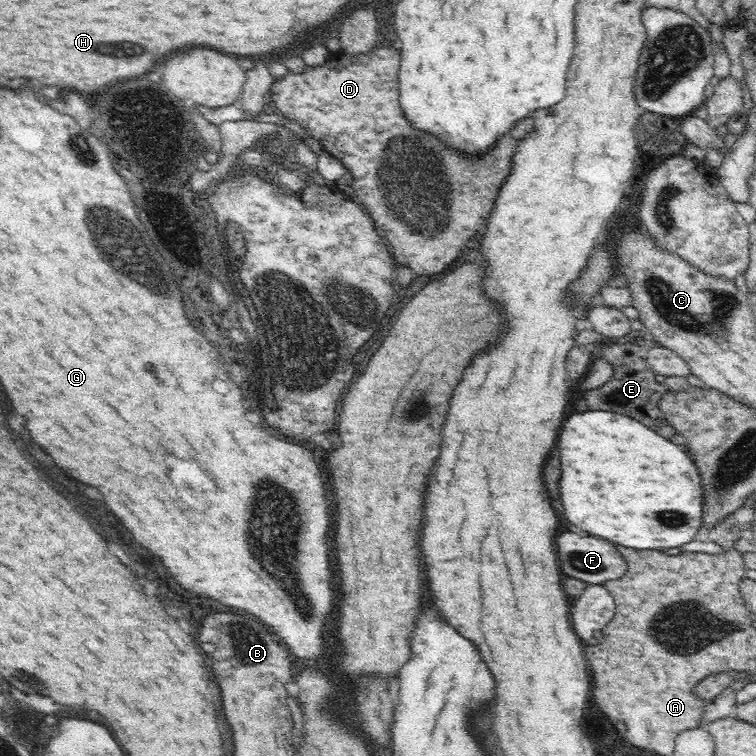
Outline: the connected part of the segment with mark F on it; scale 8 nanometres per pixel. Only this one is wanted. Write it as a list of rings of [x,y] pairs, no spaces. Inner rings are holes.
[[[564,532],[555,542],[558,564],[564,576],[572,577],[587,584],[602,585],[606,581],[616,580],[627,572],[627,562],[624,556],[606,540],[584,538],[572,532]]]

